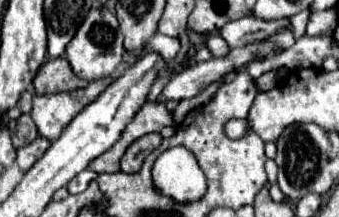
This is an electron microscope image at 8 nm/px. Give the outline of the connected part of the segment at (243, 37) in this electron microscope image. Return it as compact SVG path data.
M246 16L246 18L240 18L240 20L224 26L224 30L220 34L230 44L230 48L236 48L236 46L244 46L248 42L266 38L268 34L276 34L276 30L280 30L284 26L290 26L290 22L286 18L276 20L276 22L260 22L258 18Z

